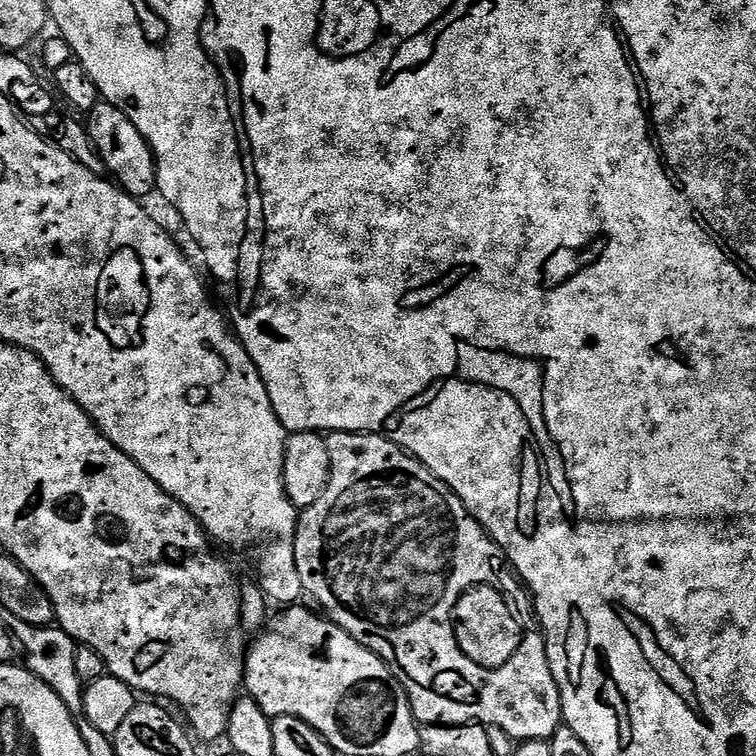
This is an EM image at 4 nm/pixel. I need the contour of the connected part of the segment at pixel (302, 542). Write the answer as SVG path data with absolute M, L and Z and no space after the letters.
M329 432L326 436L326 441L328 443L328 450L330 454L330 464L332 466L332 476L329 478L329 484L326 486L325 493L322 494L318 502L314 502L309 508L303 509L299 513L296 522L296 537L294 538L294 562L298 566L298 578L302 578L302 586L304 587L305 593L310 597L313 596L322 607L325 608L323 611L326 613L327 619L331 620L332 623L337 624L342 630L346 630L346 634L350 634L356 639L362 646L366 646L370 651L373 652L375 656L380 656L383 660L388 663L389 668L391 668L392 673L400 678L400 684L406 690L406 694L410 698L412 703L412 712L416 716L417 721L421 725L431 726L434 724L482 724L488 728L501 728L506 730L506 734L510 734L510 738L513 742L523 742L525 740L546 740L551 741L552 735L556 733L562 726L562 713L560 711L560 687L554 682L554 674L550 670L550 662L548 661L548 647L544 645L544 642L538 642L538 648L540 650L532 650L532 652L542 652L542 658L530 658L530 662L502 662L502 664L496 664L496 666L488 666L492 662L492 654L496 652L502 654L500 650L500 642L488 642L484 646L484 642L476 642L472 646L472 656L466 656L466 650L462 648L462 644L454 642L454 630L450 628L450 624L454 624L454 614L452 614L452 604L454 600L458 598L460 590L464 590L468 584L472 582L504 582L504 584L510 584L512 579L516 577L516 573L511 564L508 563L507 555L504 549L499 548L496 545L496 541L488 535L483 526L476 520L475 516L471 516L468 513L468 507L464 505L457 496L453 494L450 490L450 486L446 486L446 482L441 480L434 475L429 468L425 466L422 462L418 462L413 456L406 451L405 448L399 448L393 440L389 440L387 436L382 436L378 432Z

